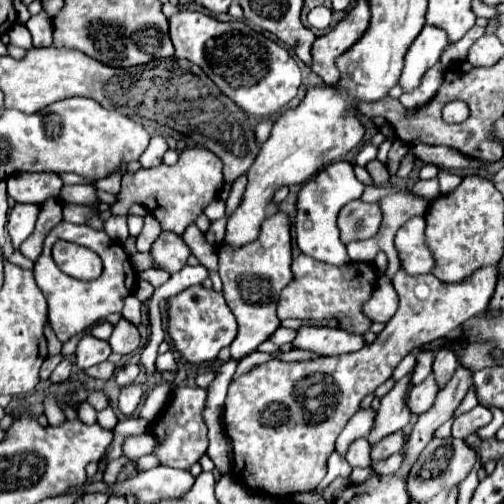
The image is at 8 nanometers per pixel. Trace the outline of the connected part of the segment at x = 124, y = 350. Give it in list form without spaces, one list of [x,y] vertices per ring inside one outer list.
[[[121,318],[113,326],[113,334],[109,338],[109,344],[111,344],[113,352],[117,352],[117,354],[131,354],[131,352],[135,352],[139,348],[139,342],[141,342],[141,334],[139,334],[137,326],[127,322],[125,318]]]

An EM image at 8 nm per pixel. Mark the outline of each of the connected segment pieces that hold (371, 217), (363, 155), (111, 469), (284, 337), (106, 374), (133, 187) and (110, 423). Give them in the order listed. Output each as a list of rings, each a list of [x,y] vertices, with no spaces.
[[[363,200],[349,202],[339,212],[339,230],[345,244],[351,240],[365,240],[375,236],[381,224],[379,204],[367,204]]]
[[[371,143],[366,144],[357,154],[355,163],[365,167],[370,161],[376,158],[377,148]]]
[[[121,456],[121,458],[117,458],[117,460],[111,460],[105,469],[103,480],[110,484],[112,481],[117,481],[121,468],[123,468],[129,462],[131,462],[131,459],[127,458],[126,456]]]
[[[279,326],[279,328],[275,330],[275,334],[271,334],[271,336],[269,336],[269,340],[271,340],[273,344],[281,346],[281,344],[287,344],[287,342],[293,342],[293,338],[295,338],[295,336],[297,336],[297,332],[295,332],[295,330]]]
[[[103,362],[84,370],[84,373],[90,377],[109,379],[114,374],[115,368],[115,365],[111,362]]]
[[[189,148],[183,150],[179,162],[175,166],[155,166],[155,168],[139,168],[135,174],[125,172],[121,178],[121,190],[117,194],[117,202],[111,206],[113,216],[125,216],[131,204],[141,204],[161,222],[163,230],[171,230],[175,234],[183,234],[189,224],[203,214],[205,206],[217,198],[223,188],[223,162],[211,150],[205,148]]]
[[[110,405],[97,413],[97,422],[107,430],[114,429],[118,423],[118,418]]]

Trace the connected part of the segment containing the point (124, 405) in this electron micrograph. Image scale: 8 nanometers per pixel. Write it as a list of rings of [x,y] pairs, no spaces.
[[[129,384],[125,388],[121,388],[121,394],[119,394],[119,410],[129,416],[135,412],[135,408],[139,406],[143,398],[143,386],[141,384]]]

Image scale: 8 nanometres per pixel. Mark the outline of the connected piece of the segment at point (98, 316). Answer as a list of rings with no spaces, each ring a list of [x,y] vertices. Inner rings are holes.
[[[59,222],[47,234],[47,238],[43,242],[43,254],[35,262],[33,270],[35,270],[37,286],[41,288],[43,296],[47,298],[47,304],[49,304],[51,328],[55,330],[55,334],[61,342],[67,342],[71,336],[85,332],[93,324],[105,320],[109,314],[119,314],[123,308],[123,300],[133,292],[135,282],[137,282],[137,270],[133,268],[129,256],[125,254],[123,246],[119,242],[111,240],[105,230],[95,230],[91,226],[77,226],[77,224],[69,224],[69,222]],[[57,240],[67,240],[67,242],[75,242],[75,244],[91,244],[91,250],[97,252],[99,258],[103,260],[101,276],[95,280],[77,280],[77,278],[71,278],[65,272],[61,272],[51,258],[51,246]]]

